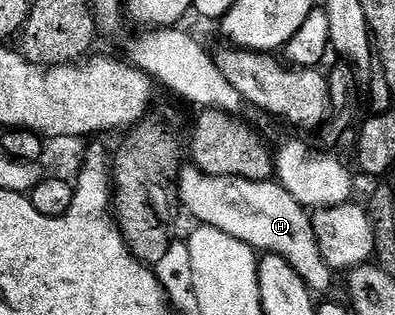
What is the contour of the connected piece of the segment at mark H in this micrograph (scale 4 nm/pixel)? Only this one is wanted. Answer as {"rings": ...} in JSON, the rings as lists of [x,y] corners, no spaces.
{"rings":[[[190,163],[179,172],[176,188],[181,208],[187,209],[199,226],[211,225],[224,231],[259,254],[275,253],[282,257],[304,279],[311,294],[329,291],[336,273],[320,255],[311,214],[277,180],[213,177]]]}

